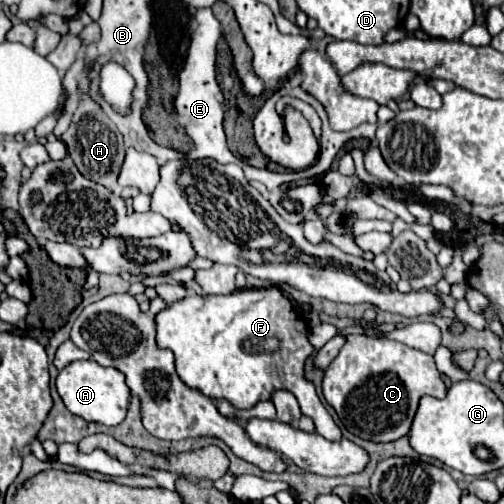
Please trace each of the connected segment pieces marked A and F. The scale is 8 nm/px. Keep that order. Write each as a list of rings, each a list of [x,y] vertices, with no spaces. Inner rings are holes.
[[[76,360],[70,362],[56,376],[56,390],[64,402],[64,406],[74,414],[84,418],[86,422],[98,422],[104,426],[116,426],[124,420],[130,390],[124,382],[124,376],[118,370],[104,368],[94,360]]]
[[[252,288],[238,290],[230,296],[202,296],[188,294],[182,300],[168,304],[154,316],[156,322],[156,346],[172,350],[176,360],[176,372],[180,380],[192,388],[202,392],[214,400],[228,400],[234,408],[246,410],[252,408],[260,400],[268,400],[274,390],[288,390],[298,398],[300,410],[304,416],[314,420],[316,434],[328,438],[330,442],[338,442],[342,438],[340,428],[332,420],[332,416],[322,406],[316,388],[304,380],[304,362],[314,352],[308,342],[308,324],[300,314],[296,314],[292,302],[280,292],[280,288]]]

